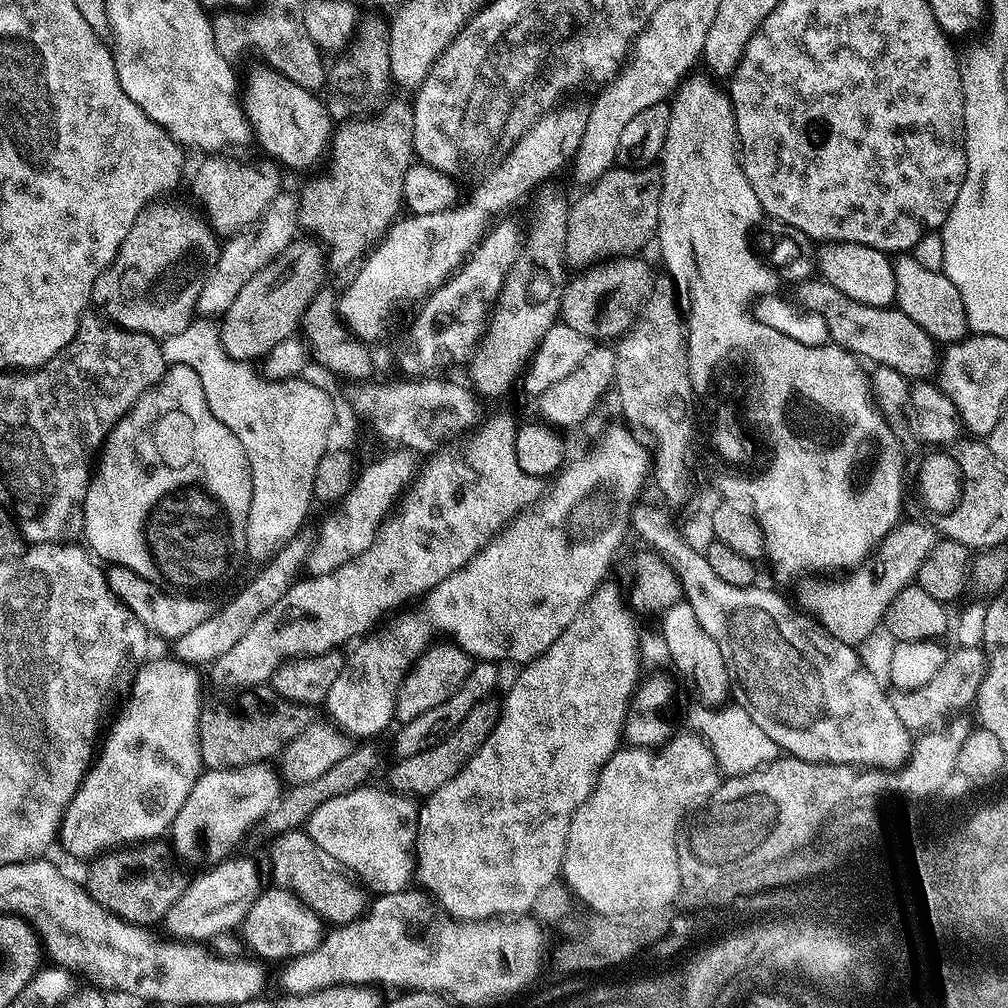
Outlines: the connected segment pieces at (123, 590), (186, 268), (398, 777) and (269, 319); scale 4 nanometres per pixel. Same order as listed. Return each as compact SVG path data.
M112 566L107 569L106 575L112 592L147 626L149 633L155 634L157 637L159 637L158 635L165 636L168 642L176 641L182 634L190 634L190 630L194 630L194 626L206 622L206 618L213 616L221 606L219 599L211 600L208 596L196 596L200 594L163 592L158 588L160 586L153 581L134 574L134 570L129 568Z
M160 198L144 205L138 218L130 226L130 232L126 234L118 254L94 282L91 299L91 303L97 304L101 308L97 309L112 323L157 338L173 336L186 330L193 319L203 282L218 262L222 245L218 233L203 215L192 216L186 205L171 204L164 199L168 198Z
M496 698L480 700L470 710L470 713L466 714L466 718L455 731L438 746L423 751L421 754L402 757L403 759L396 763L388 774L389 787L395 792L416 798L426 798L430 793L440 789L450 778L454 778L454 774L481 748L489 734L495 730L501 717L501 711L502 704L499 699L497 701Z
M294 239L280 256L274 257L264 269L258 270L250 278L250 282L242 287L234 302L222 313L218 324L220 341L235 360L259 361L283 339L292 338L301 327L310 302L326 284L325 245L315 239L308 239Z

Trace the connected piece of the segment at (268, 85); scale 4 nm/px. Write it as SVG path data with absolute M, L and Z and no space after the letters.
M267 66L252 68L245 80L243 77L242 107L251 135L269 152L265 153L285 169L308 168L320 155L324 156L329 147L334 120L329 116L325 101L318 97Z

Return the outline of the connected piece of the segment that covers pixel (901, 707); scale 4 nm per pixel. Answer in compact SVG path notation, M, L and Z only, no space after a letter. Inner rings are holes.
M953 647L948 653L946 662L942 662L942 670L926 682L926 686L918 686L914 690L899 690L891 693L894 714L898 714L898 722L906 726L913 734L923 733L931 729L940 719L951 717L959 708L975 705L978 686L984 677L984 650L979 648ZM952 712L952 713L951 713ZM944 716L944 717L943 717Z

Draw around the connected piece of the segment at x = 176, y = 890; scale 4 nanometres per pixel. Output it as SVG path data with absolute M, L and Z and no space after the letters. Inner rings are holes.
M162 840L111 849L95 857L91 864L88 870L88 882L86 881L87 892L96 903L130 924L152 926L155 925L154 922L159 923L168 915L170 906L181 897L189 881L187 874L178 869L179 863L171 847Z

